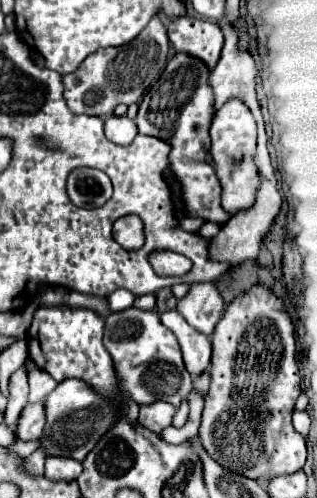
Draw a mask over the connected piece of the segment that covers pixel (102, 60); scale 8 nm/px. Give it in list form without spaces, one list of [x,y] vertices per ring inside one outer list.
[[[155,15],[151,19],[151,25],[135,37],[135,41],[123,45],[123,47],[107,47],[91,53],[83,65],[75,73],[63,75],[65,85],[65,99],[73,113],[85,113],[85,115],[97,115],[105,117],[111,115],[115,105],[119,103],[135,103],[139,101],[147,87],[161,75],[161,71],[167,65],[167,51],[169,51],[169,39],[167,31],[161,25],[159,17]]]

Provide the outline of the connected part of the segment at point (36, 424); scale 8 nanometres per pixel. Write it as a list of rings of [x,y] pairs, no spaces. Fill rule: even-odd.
[[[43,403],[25,405],[15,427],[15,435],[21,441],[33,441],[43,431]]]

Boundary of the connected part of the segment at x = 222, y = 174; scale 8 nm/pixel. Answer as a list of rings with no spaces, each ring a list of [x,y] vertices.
[[[231,99],[217,111],[209,133],[211,133],[209,153],[213,157],[215,173],[221,183],[221,189],[223,189],[221,191],[221,205],[227,213],[235,215],[235,211],[251,207],[253,197],[255,197],[255,189],[257,189],[257,181],[259,181],[257,169],[253,163],[253,153],[255,153],[255,143],[257,143],[255,119],[239,99]]]

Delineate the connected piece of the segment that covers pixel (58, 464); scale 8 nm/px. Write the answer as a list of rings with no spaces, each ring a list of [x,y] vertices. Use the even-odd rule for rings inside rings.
[[[47,457],[45,463],[45,477],[49,481],[73,481],[81,475],[81,471],[81,463],[63,457]]]

